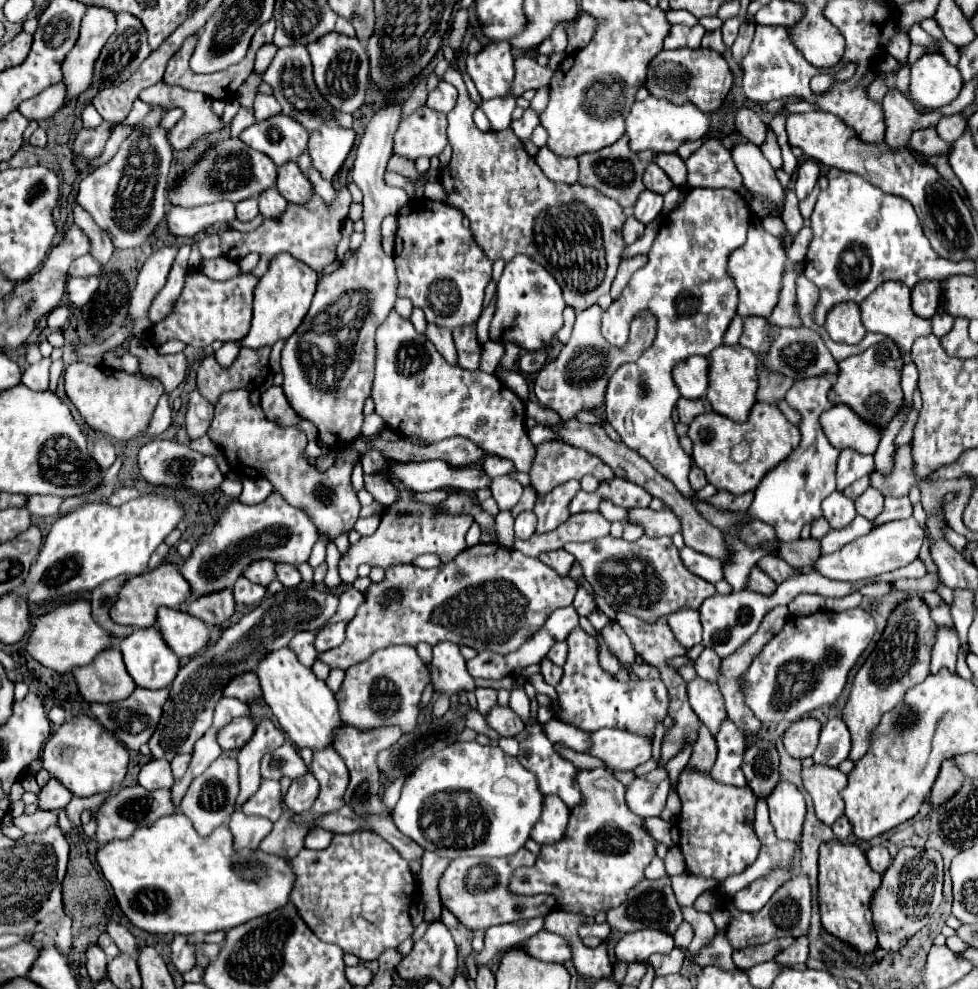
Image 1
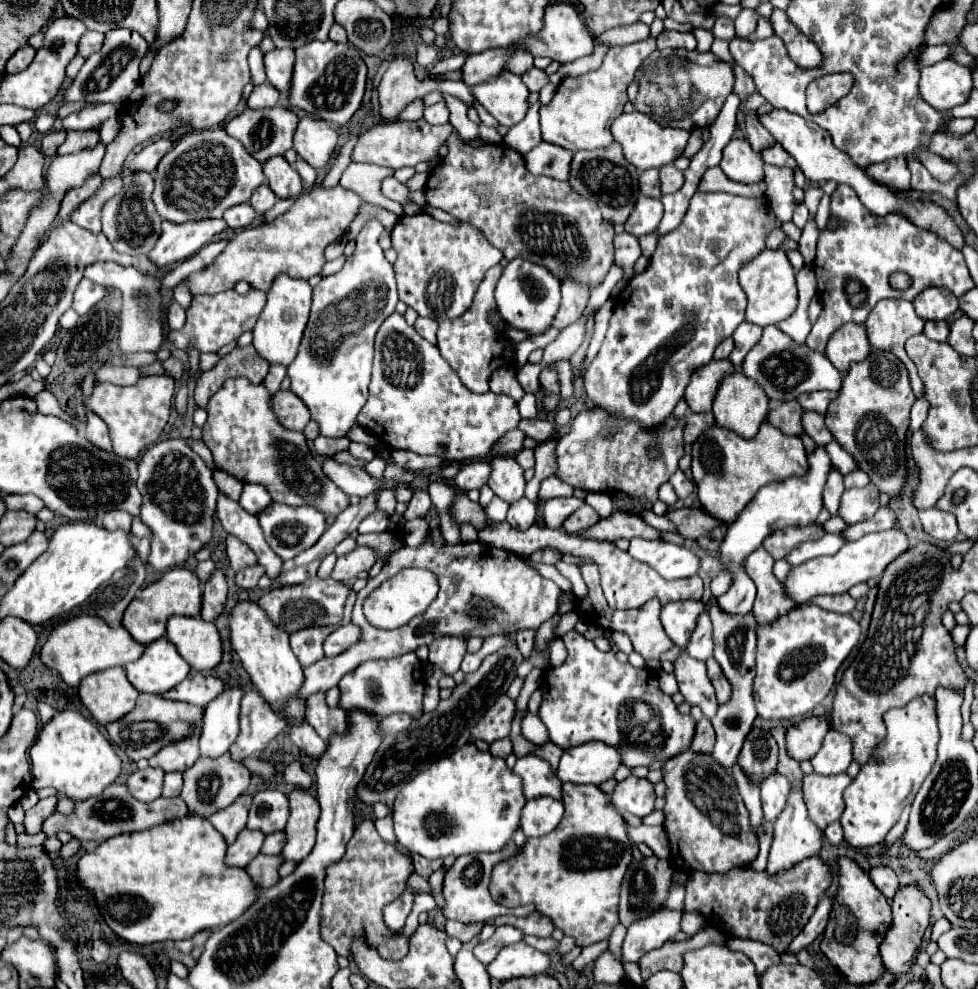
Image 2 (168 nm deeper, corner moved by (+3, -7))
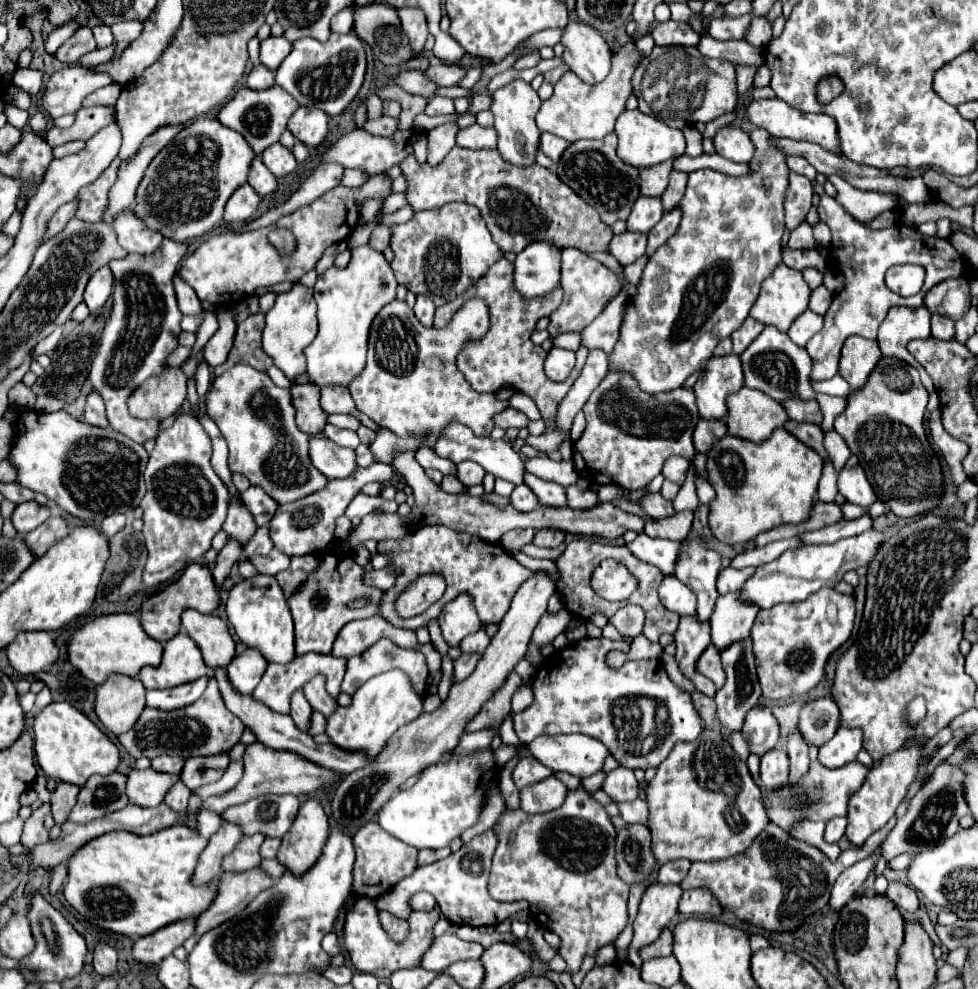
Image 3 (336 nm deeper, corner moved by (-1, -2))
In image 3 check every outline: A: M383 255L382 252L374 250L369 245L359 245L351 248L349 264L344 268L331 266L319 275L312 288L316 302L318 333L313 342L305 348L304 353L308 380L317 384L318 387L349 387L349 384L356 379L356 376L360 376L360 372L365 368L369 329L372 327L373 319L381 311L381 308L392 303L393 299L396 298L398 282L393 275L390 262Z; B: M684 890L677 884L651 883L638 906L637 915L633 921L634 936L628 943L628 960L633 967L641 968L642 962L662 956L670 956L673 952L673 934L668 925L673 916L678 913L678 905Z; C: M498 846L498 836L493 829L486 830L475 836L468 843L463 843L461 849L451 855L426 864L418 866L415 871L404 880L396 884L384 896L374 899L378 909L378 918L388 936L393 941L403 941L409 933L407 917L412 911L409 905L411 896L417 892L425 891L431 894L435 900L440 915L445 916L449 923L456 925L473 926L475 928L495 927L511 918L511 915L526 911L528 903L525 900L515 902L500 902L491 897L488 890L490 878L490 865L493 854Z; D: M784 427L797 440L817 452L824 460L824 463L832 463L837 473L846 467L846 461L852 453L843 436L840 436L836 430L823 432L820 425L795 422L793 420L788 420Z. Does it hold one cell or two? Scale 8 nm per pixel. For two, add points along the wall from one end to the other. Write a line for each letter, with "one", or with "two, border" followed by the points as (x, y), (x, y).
A: one
B: two, border (667, 927), (651, 943), (639, 950), (639, 956), (644, 960)
C: two, border (378, 910), (385, 909), (405, 919)
D: two, border (823, 432), (823, 447), (832, 462)

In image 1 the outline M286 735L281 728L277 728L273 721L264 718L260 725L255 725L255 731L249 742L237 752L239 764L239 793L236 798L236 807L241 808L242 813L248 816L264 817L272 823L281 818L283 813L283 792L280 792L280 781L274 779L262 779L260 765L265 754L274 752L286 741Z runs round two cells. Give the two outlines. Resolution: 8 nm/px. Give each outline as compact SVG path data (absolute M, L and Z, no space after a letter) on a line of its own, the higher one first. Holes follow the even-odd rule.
M264 718L260 725L255 725L252 738L236 755L239 764L239 793L236 807L242 807L258 791L262 782L260 772L262 757L274 752L286 740L282 729L277 728L275 723L267 718Z
M262 779L258 791L242 805L244 815L264 817L272 823L281 818L283 813L283 792L280 792L280 781Z

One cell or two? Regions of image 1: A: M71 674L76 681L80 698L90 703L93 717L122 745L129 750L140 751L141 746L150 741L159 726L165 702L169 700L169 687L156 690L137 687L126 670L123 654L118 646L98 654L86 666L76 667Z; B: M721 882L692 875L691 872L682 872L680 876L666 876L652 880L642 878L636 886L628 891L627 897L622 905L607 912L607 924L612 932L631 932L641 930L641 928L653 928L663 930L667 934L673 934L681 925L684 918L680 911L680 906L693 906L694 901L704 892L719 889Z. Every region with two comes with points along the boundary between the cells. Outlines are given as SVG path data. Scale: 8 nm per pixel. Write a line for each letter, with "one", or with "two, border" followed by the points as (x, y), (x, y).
A: two, border (137, 687), (123, 699), (107, 703), (90, 703)
B: two, border (671, 878), (670, 885), (679, 906)

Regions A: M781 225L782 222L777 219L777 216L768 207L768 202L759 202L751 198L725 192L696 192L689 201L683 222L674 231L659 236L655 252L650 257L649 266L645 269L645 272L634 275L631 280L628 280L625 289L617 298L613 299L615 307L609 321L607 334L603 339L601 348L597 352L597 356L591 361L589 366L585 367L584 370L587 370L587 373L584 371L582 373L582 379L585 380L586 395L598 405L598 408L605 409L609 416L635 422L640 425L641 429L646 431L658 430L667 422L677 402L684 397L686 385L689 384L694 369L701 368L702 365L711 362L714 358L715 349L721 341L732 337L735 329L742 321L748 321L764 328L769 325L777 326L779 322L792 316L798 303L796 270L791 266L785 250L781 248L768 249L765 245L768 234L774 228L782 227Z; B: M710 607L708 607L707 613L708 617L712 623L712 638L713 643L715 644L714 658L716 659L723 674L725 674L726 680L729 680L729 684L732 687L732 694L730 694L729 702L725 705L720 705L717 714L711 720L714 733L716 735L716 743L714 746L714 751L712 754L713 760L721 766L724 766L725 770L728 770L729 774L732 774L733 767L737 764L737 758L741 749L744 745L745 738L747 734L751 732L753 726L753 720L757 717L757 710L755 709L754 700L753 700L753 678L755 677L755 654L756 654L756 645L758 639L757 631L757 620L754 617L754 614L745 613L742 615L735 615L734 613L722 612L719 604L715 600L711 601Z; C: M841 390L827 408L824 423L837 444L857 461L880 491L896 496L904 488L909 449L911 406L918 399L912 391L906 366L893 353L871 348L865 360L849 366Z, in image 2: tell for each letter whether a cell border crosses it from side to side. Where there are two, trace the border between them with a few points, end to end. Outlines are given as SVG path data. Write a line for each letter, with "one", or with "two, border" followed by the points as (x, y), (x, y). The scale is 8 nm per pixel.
A: two, border (766, 248), (749, 259), (737, 272), (738, 284), (746, 296), (744, 320)
B: one
C: one

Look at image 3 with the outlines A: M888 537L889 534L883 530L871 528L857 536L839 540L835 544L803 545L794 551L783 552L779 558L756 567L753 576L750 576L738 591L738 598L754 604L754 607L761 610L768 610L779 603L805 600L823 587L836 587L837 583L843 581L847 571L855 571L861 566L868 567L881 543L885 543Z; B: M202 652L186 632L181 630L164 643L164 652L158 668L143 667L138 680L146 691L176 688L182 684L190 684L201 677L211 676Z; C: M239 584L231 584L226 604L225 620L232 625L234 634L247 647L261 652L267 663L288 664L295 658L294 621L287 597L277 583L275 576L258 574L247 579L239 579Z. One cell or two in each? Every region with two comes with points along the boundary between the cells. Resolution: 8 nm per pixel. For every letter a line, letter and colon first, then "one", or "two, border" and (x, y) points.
A: one
B: one
C: one

